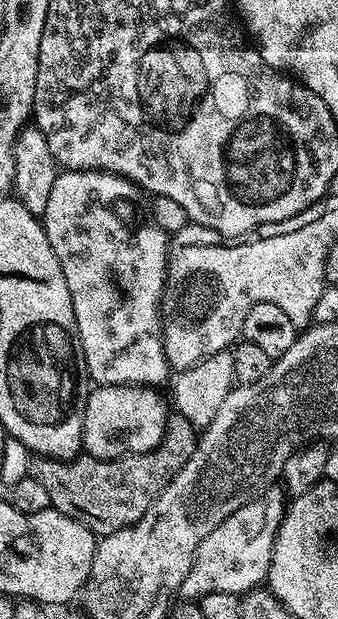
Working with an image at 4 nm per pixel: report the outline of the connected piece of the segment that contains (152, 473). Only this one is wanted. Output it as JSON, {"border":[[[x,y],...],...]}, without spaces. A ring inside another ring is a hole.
{"border":[[[178,412],[169,414],[162,443],[156,449],[145,453],[130,453],[126,457],[116,457],[112,461],[103,461],[97,457],[77,455],[71,459],[37,456],[31,462],[30,475],[46,487],[50,494],[52,508],[72,517],[75,521],[85,522],[97,535],[103,535],[114,529],[124,529],[134,524],[154,503],[154,499],[168,486],[189,461],[199,441],[197,428],[185,416]]]}

